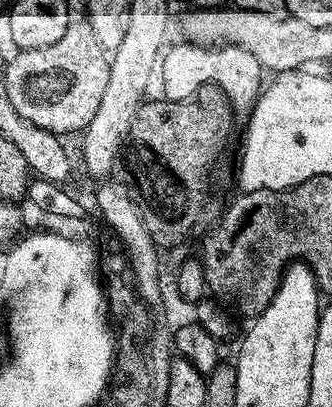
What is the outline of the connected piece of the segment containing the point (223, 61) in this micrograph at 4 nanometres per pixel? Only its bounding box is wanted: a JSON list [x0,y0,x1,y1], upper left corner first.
[158,40,266,119]

